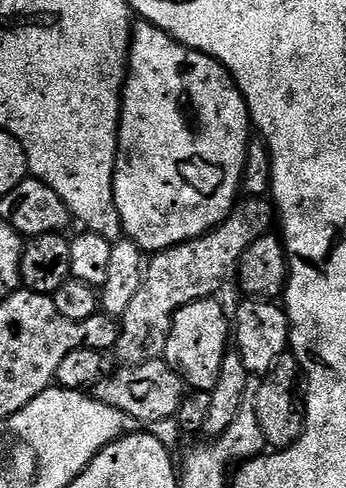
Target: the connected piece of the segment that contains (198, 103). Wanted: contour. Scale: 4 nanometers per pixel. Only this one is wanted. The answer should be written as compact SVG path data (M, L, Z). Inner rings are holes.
M147 22L137 23L132 30L132 45L128 51L128 76L124 80L124 99L120 109L120 141L116 147L116 169L114 170L114 202L120 215L123 235L134 241L141 252L155 254L170 246L190 242L222 223L236 207L242 192L244 163L250 139L248 128L250 132L248 103L244 101L240 87L232 80L232 75L217 60L198 50L187 48L185 44L179 44L174 37L163 32L158 26Z

